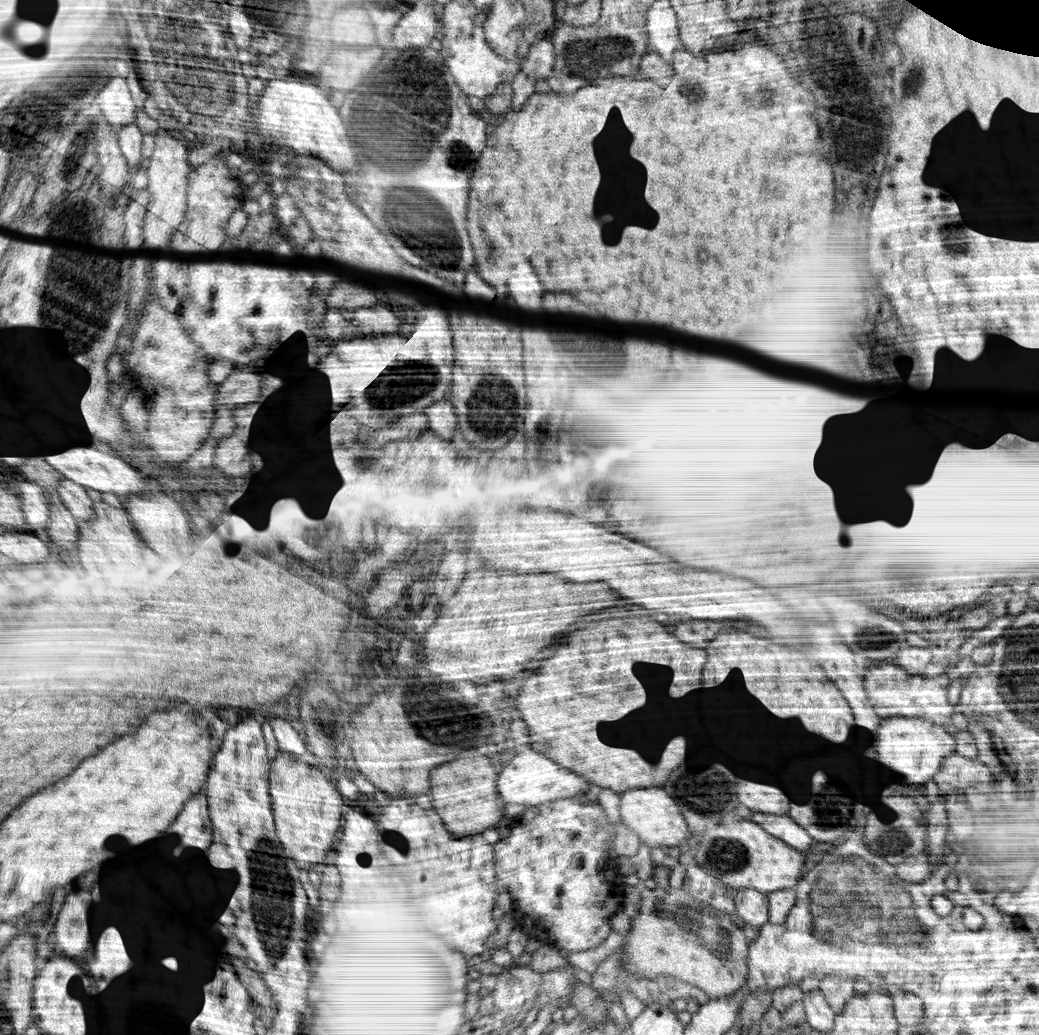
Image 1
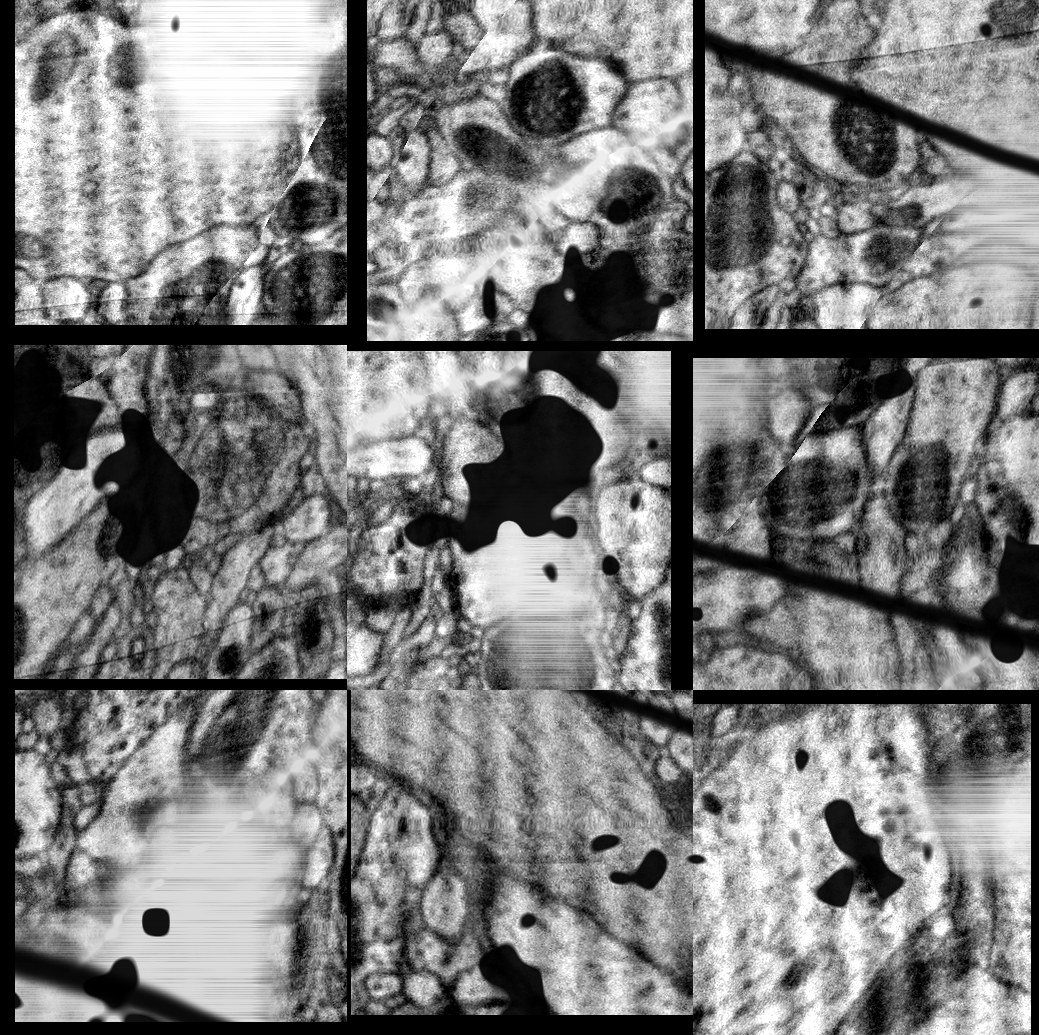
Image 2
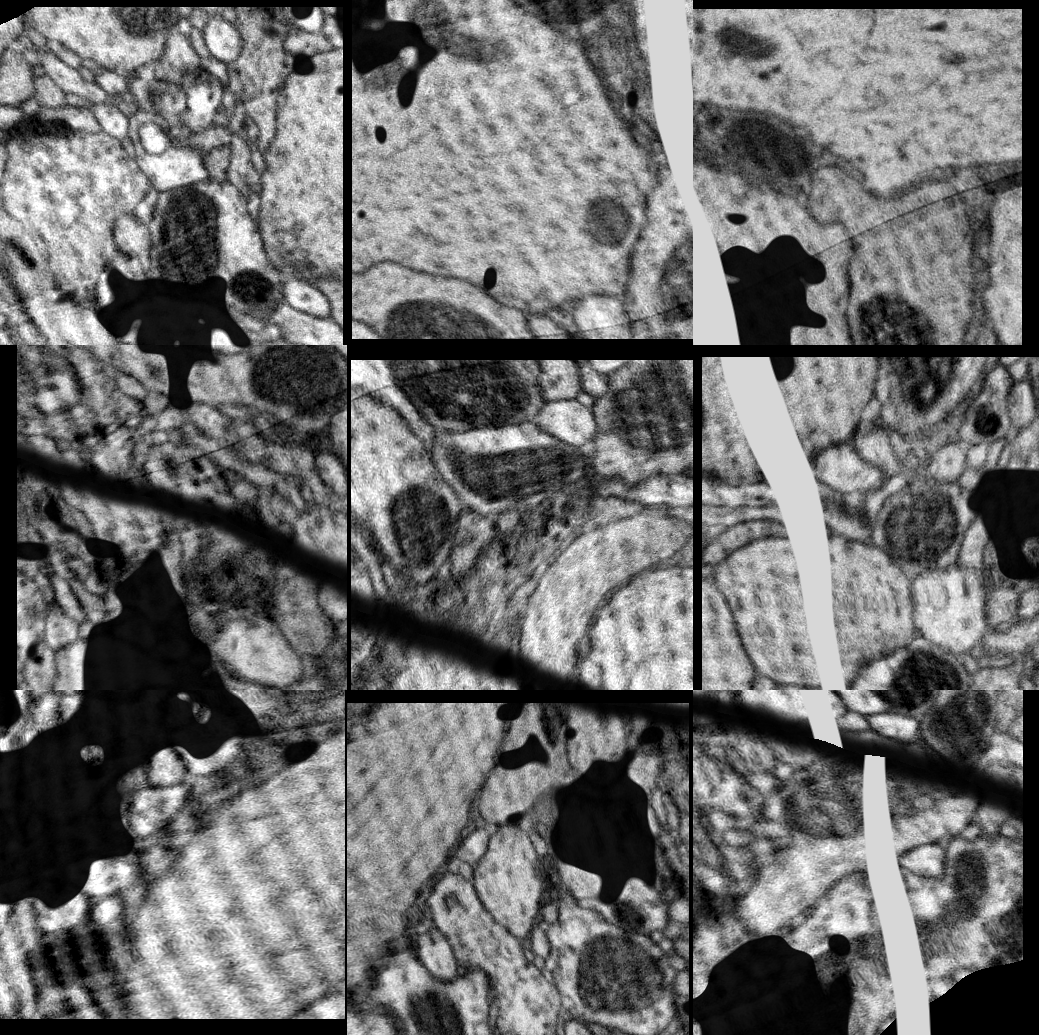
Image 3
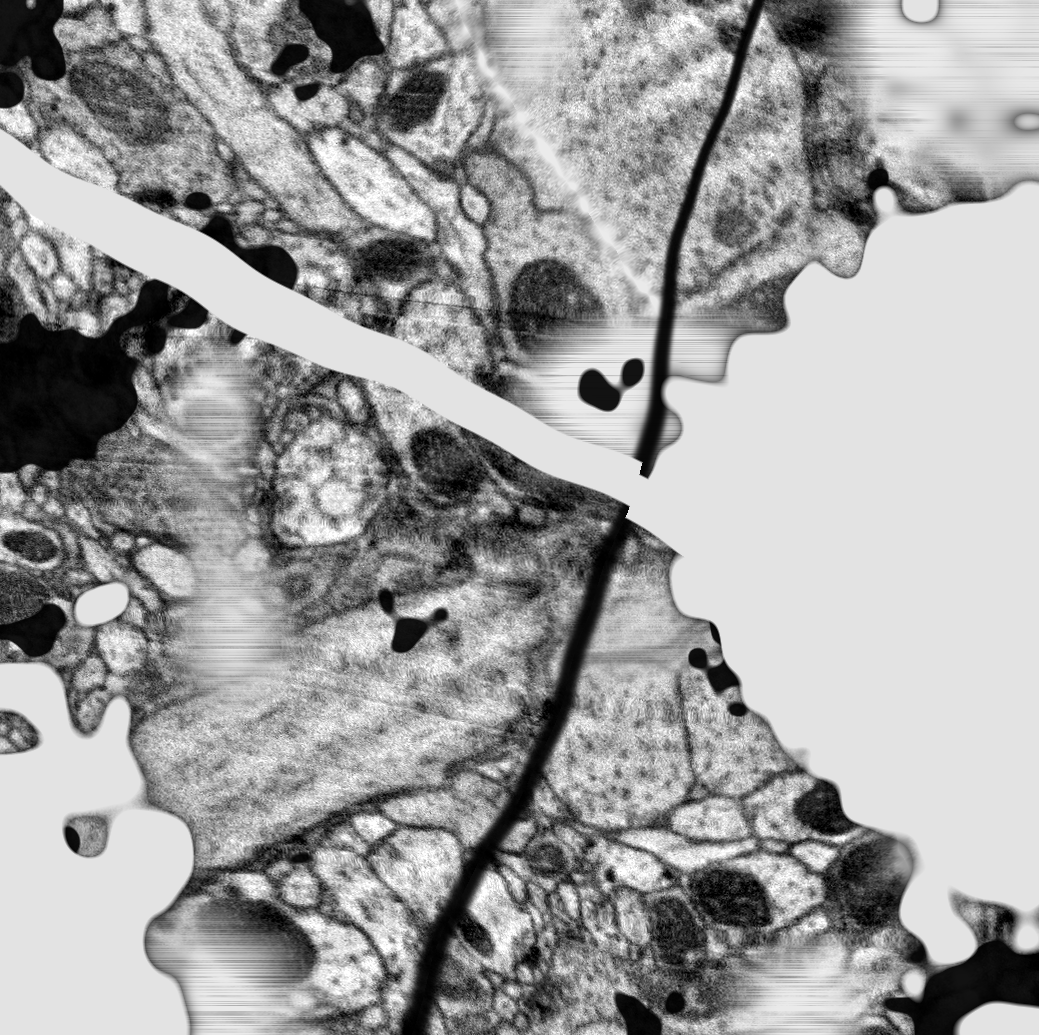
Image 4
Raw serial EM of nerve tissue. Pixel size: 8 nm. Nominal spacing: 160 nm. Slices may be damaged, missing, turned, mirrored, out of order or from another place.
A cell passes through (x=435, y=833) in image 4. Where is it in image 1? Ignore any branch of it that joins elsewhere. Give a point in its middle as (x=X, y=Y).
(x=303, y=803)

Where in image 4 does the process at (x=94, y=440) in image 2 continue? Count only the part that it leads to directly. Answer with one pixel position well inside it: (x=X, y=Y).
(x=366, y=179)

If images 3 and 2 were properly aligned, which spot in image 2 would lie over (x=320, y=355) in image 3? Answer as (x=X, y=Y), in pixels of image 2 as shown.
(x=293, y=278)

